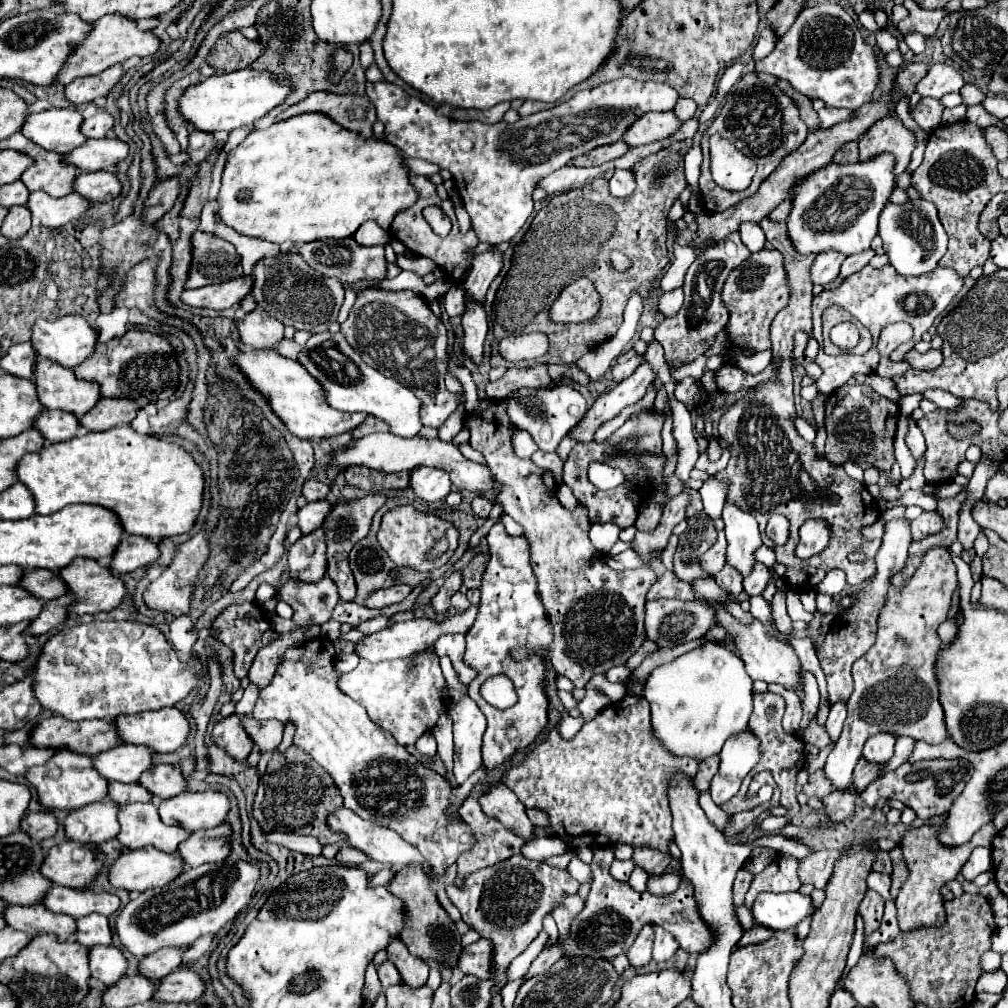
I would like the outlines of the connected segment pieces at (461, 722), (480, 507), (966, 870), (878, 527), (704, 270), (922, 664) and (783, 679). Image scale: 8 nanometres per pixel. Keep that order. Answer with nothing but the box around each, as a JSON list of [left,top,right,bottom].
[[452,696,486,784],[472,498,492,518],[960,848,992,882],[862,520,884,540],[654,232,750,370],[824,548,956,792],[696,594,804,690]]

